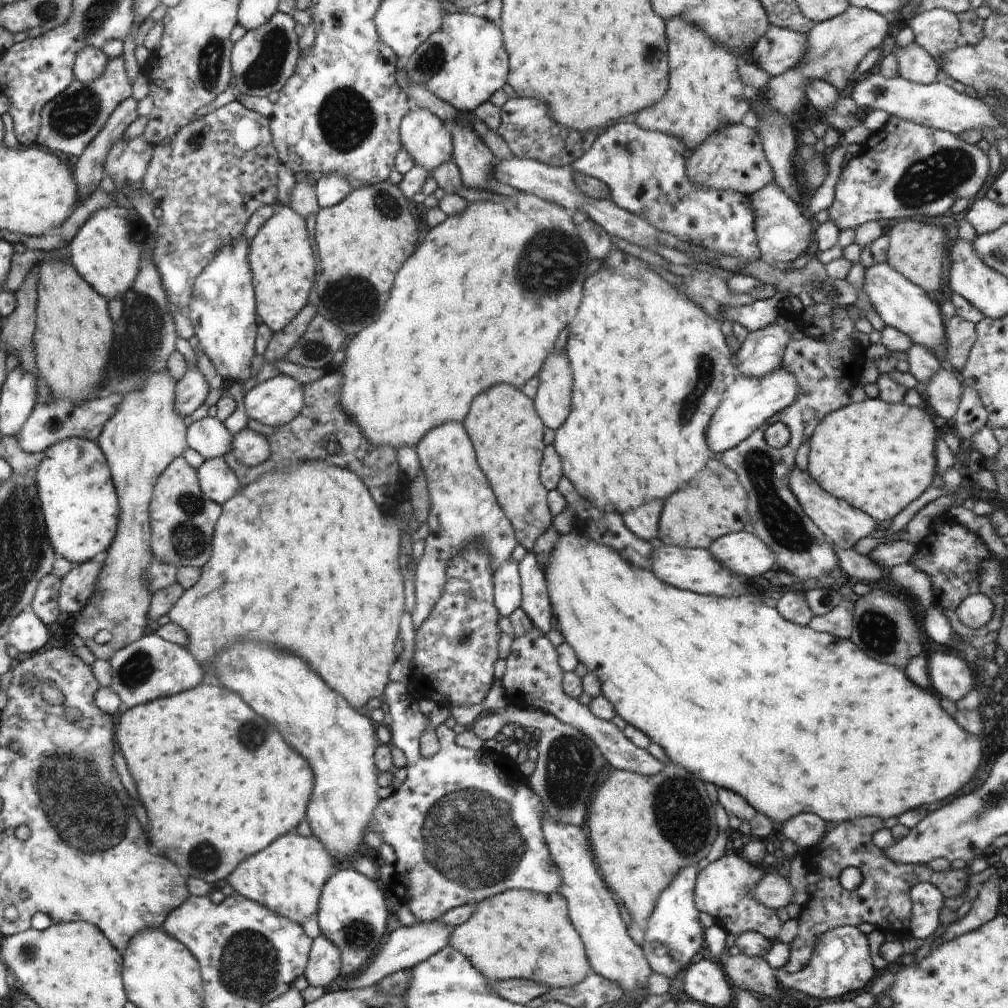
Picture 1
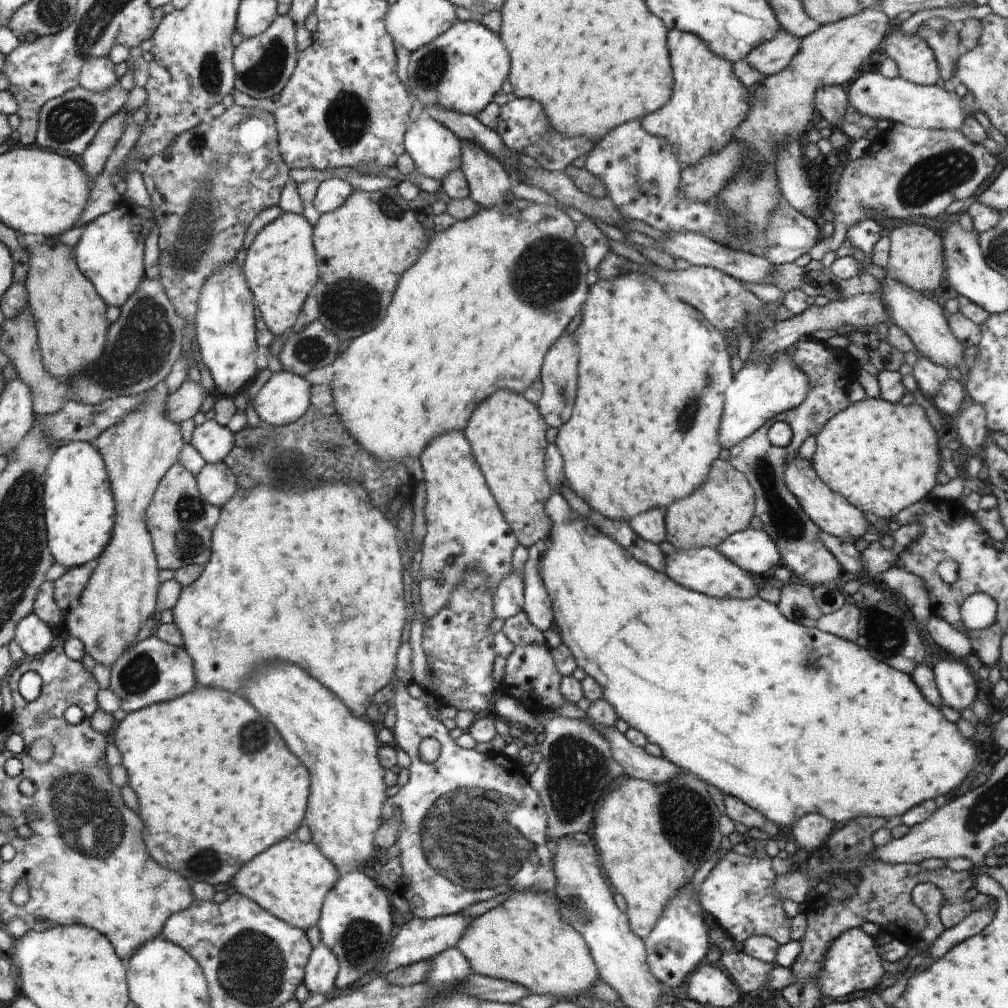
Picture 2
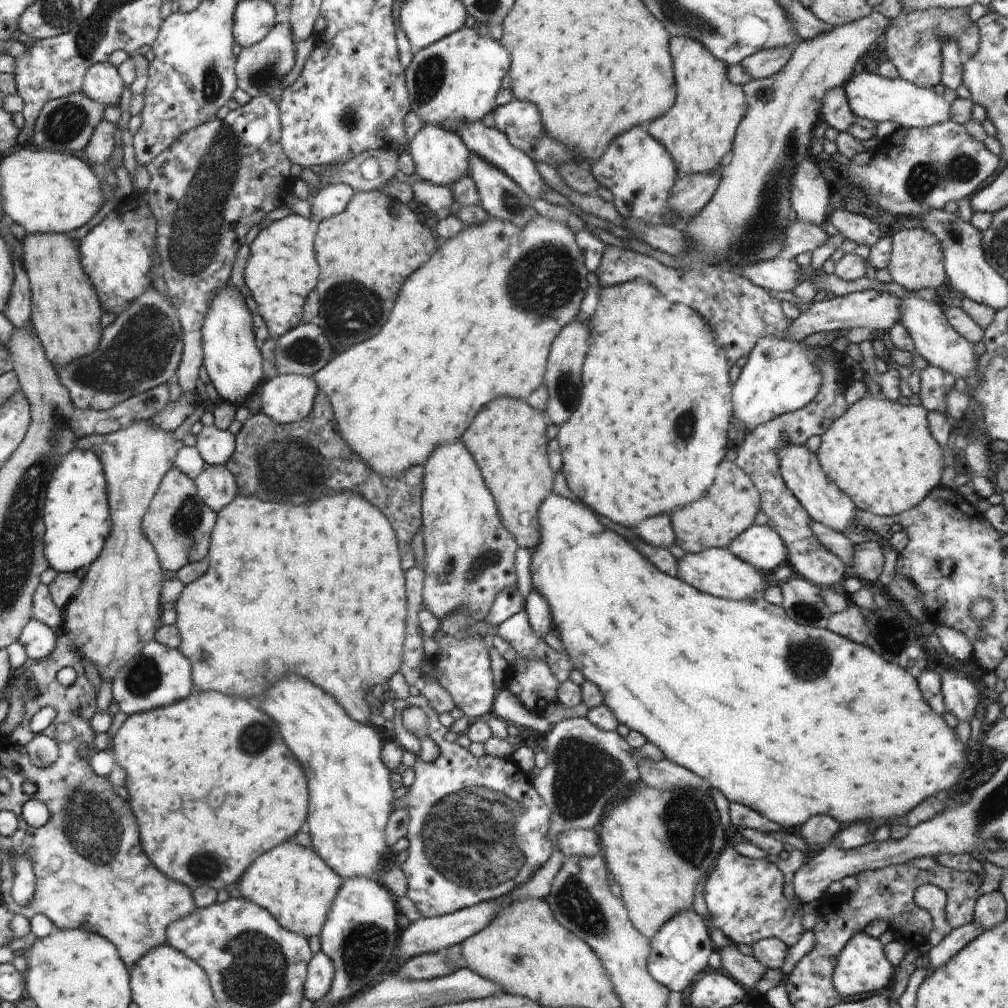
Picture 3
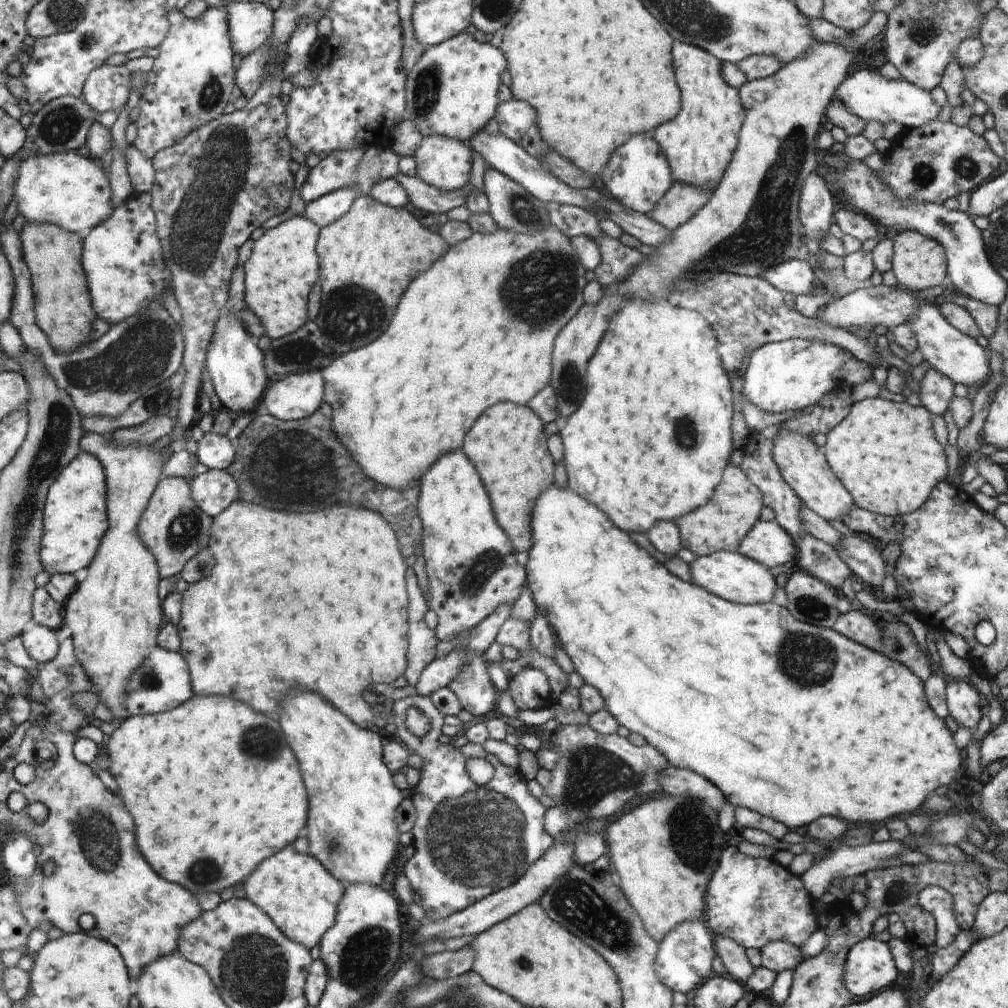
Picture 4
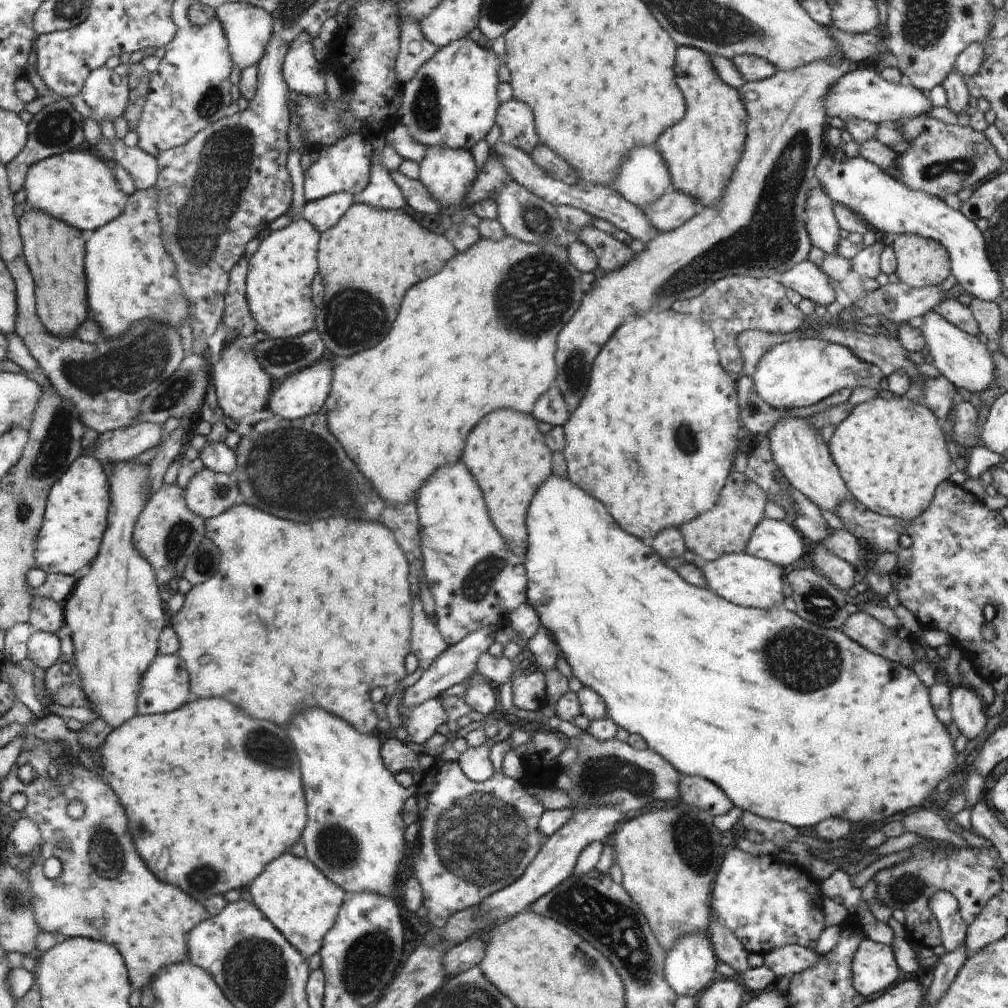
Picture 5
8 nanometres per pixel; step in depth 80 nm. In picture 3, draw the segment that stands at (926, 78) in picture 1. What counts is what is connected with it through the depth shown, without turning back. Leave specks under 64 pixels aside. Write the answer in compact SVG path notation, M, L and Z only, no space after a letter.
M965 7L958 8L927 8L926 10L902 8L900 14L889 22L884 33L886 40L885 52L889 60L897 68L899 76L904 80L933 89L941 82L943 59L943 31L952 31L954 40L971 25L968 11Z

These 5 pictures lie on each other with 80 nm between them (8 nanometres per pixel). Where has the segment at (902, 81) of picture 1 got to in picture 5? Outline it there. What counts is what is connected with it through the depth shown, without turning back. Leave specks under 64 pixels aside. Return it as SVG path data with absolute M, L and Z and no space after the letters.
M860 67L852 71L847 70L831 86L828 97L824 99L824 108L826 114L832 118L838 116L843 121L860 119L879 125L886 121L898 122L903 118L909 120L920 114L929 115L932 104L930 104L928 93L915 89L908 84L890 84L881 77L881 74Z

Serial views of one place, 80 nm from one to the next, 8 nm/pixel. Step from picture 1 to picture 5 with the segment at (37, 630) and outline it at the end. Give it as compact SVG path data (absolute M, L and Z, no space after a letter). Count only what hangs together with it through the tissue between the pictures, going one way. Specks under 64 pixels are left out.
M34 631L29 636L27 647L27 657L45 671L62 656L62 640L49 632Z

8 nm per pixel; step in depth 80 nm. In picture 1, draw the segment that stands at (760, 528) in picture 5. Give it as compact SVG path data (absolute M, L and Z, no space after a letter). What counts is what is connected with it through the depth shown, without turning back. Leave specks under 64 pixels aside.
M743 530L728 533L717 538L707 549L720 565L743 579L756 578L776 569L772 549L756 533Z

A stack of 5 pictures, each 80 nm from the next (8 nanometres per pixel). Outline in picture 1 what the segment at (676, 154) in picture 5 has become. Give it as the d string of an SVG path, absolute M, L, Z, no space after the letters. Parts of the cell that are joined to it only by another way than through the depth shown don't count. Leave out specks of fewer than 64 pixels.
M674 17L665 21L668 90L654 105L633 117L643 129L658 131L680 139L688 152L699 147L711 134L738 125L751 112L750 95L738 74L738 58L729 49L717 45L696 25Z

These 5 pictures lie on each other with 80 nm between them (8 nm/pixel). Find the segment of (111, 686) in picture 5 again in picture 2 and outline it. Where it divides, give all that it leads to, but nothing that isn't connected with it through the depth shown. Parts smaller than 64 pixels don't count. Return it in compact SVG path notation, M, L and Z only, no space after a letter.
M156 388L146 392L145 406L140 411L130 412L127 417L114 426L108 427L92 442L92 446L102 455L107 473L112 474L112 490L116 490L115 519L116 534L112 534L112 546L104 549L98 564L92 571L91 580L83 590L79 603L68 610L68 632L84 644L83 653L94 658L94 662L104 666L115 665L130 648L140 640L146 640L152 634L152 628L158 624L161 614L156 612L156 594L160 588L160 568L153 549L151 534L146 526L145 514L152 502L159 480L168 469L179 460L182 448L180 428L171 419L165 417L165 389Z

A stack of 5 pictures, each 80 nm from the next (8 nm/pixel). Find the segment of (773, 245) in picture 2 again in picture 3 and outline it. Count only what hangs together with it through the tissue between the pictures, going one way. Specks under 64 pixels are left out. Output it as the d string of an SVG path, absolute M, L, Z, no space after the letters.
M796 216L792 218L785 234L785 247L779 254L780 258L795 259L798 254L821 247L831 238L824 227L802 222Z

